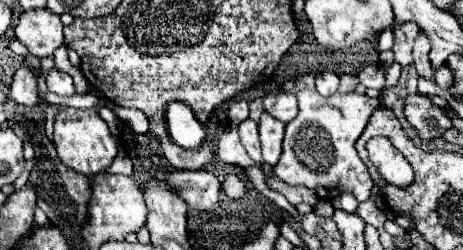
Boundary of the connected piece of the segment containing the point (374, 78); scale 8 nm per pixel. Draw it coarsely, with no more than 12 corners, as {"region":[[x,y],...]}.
{"region":[[368,65],[359,74],[366,88],[381,90],[384,72],[377,65]]}

